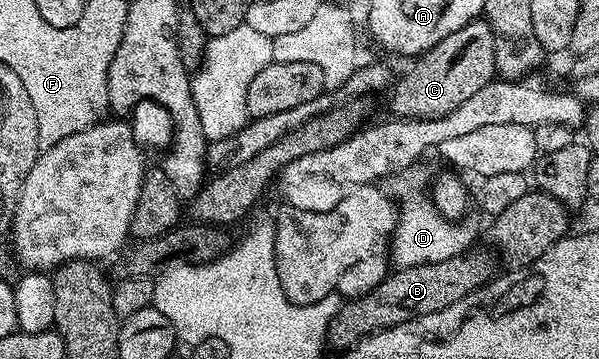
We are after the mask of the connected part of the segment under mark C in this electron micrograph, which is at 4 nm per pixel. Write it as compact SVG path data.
M485 19L469 21L464 27L460 27L460 31L452 31L452 35L440 39L440 43L436 43L436 47L432 47L426 53L419 53L416 60L411 65L414 66L412 66L403 77L400 77L397 80L397 83L392 89L394 98L391 99L390 105L396 112L398 112L395 114L397 114L399 118L419 117L420 119L432 119L433 117L443 117L444 115L448 115L448 111L456 111L456 107L460 107L460 103L464 103L464 99L469 99L473 93L480 91L480 87L484 87L489 81L495 80L498 72L498 68L496 67L496 39L494 38L494 32L492 31L489 21Z

